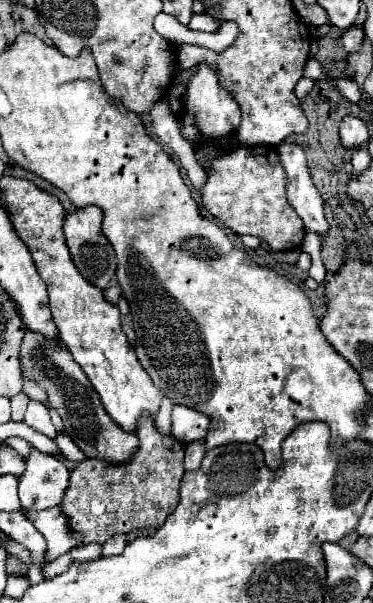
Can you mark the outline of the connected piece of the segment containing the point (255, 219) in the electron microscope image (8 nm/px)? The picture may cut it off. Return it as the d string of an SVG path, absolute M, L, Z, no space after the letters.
M243 146L215 160L201 198L203 206L237 234L253 234L273 250L297 250L303 244L305 226L285 198L285 170L277 164L273 146Z

